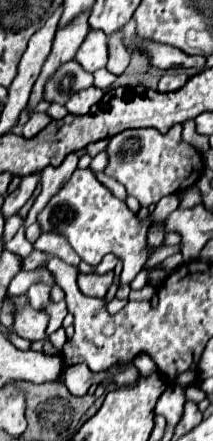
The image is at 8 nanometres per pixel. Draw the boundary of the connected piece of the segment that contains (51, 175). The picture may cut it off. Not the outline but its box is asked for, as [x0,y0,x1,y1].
[25,149,87,227]

